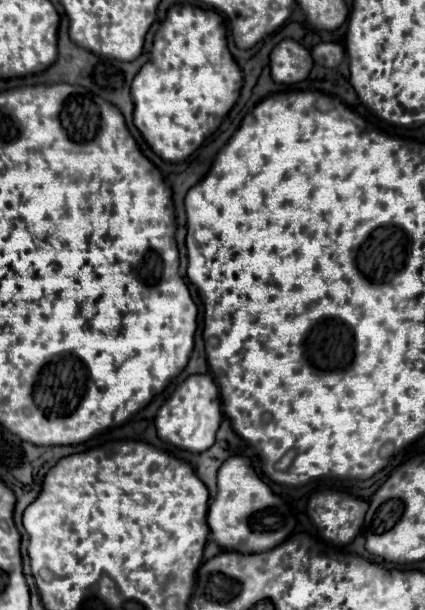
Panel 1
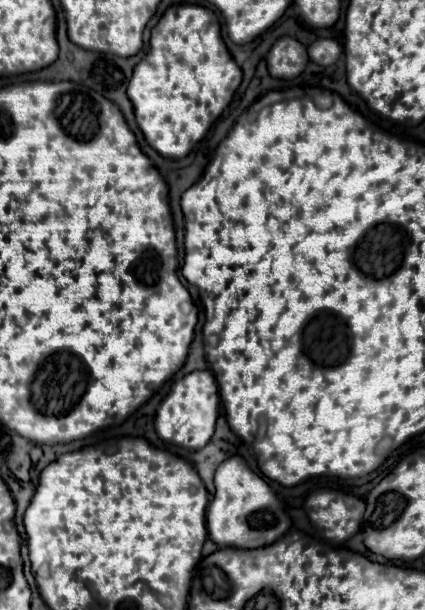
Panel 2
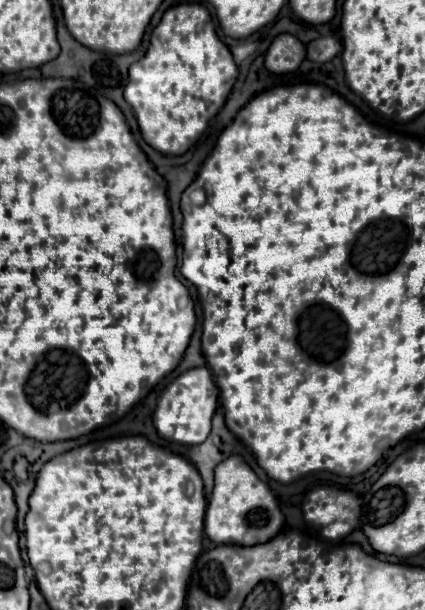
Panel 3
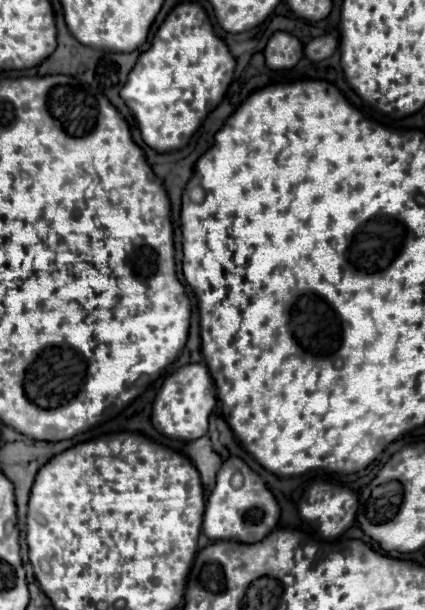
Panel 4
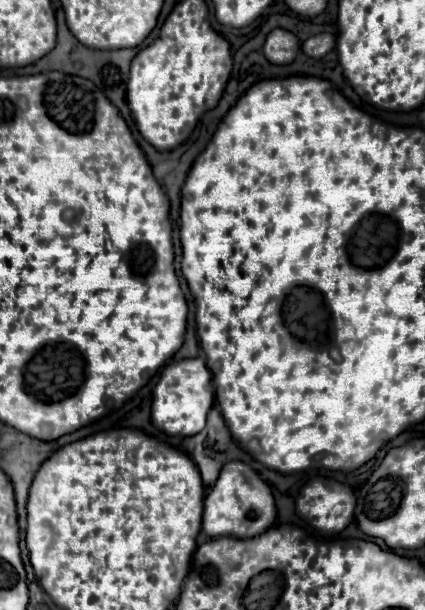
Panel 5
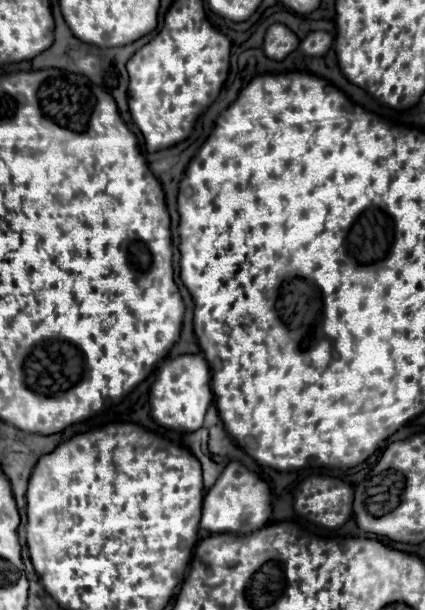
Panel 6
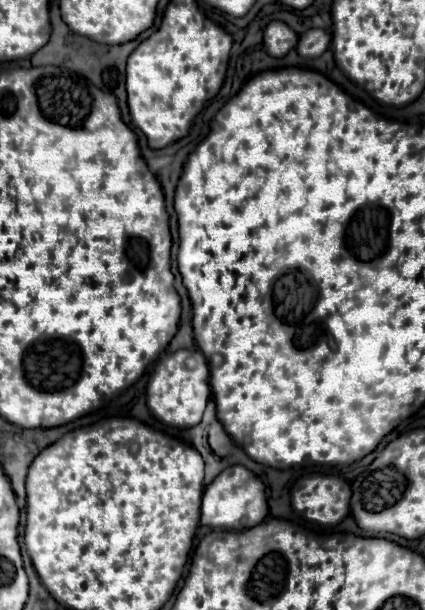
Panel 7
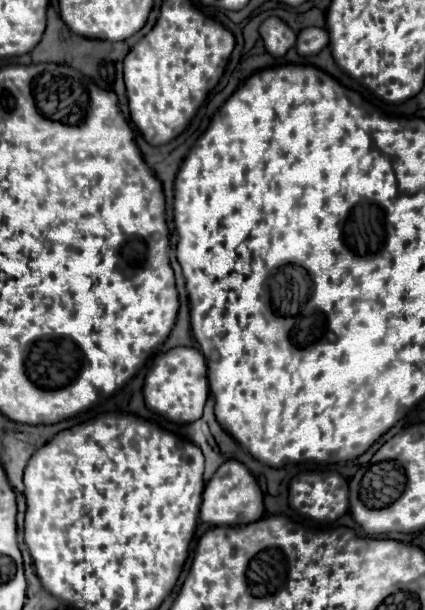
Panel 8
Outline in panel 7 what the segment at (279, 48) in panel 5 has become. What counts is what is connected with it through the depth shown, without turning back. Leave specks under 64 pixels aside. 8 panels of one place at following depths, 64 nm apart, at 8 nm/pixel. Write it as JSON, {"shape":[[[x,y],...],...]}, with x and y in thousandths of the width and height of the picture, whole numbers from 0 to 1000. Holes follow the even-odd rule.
{"shape":[[[635,36],[621,49],[621,79],[635,92],[673,92],[701,72],[696,52],[668,36]]]}

